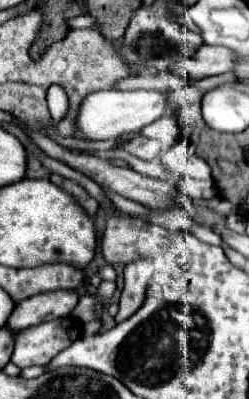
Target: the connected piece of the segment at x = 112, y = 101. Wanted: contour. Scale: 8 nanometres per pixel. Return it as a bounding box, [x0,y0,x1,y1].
[78,91,168,141]

